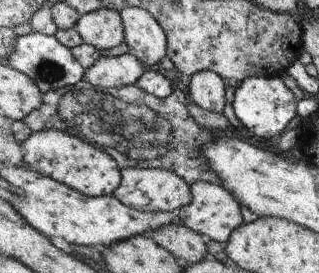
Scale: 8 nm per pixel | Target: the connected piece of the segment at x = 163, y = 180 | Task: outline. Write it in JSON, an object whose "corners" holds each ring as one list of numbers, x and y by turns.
{"corners":[[121,168,121,185,113,195,116,195,123,204,140,211,173,212,191,202,191,186,174,172,165,168]]}

